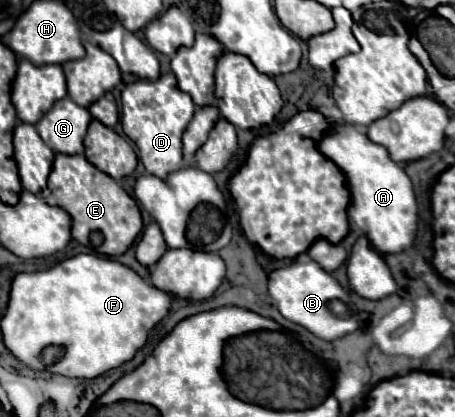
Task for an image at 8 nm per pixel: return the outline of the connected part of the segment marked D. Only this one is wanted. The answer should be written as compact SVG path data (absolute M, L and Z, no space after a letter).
M164 74L156 82L138 80L122 90L122 130L138 146L146 170L158 178L182 168L182 134L194 116L192 98L176 84L176 76Z

